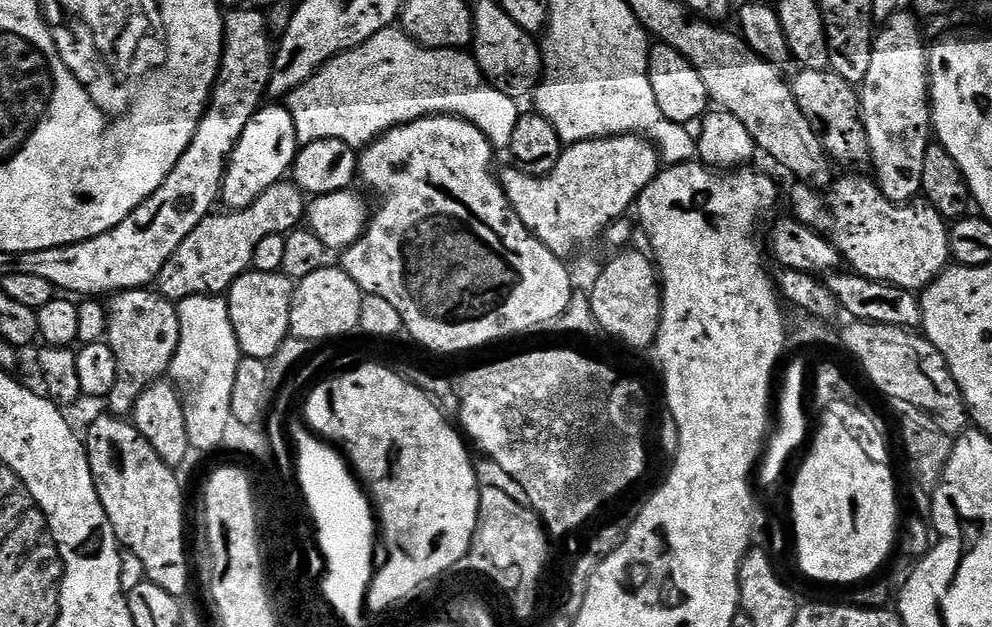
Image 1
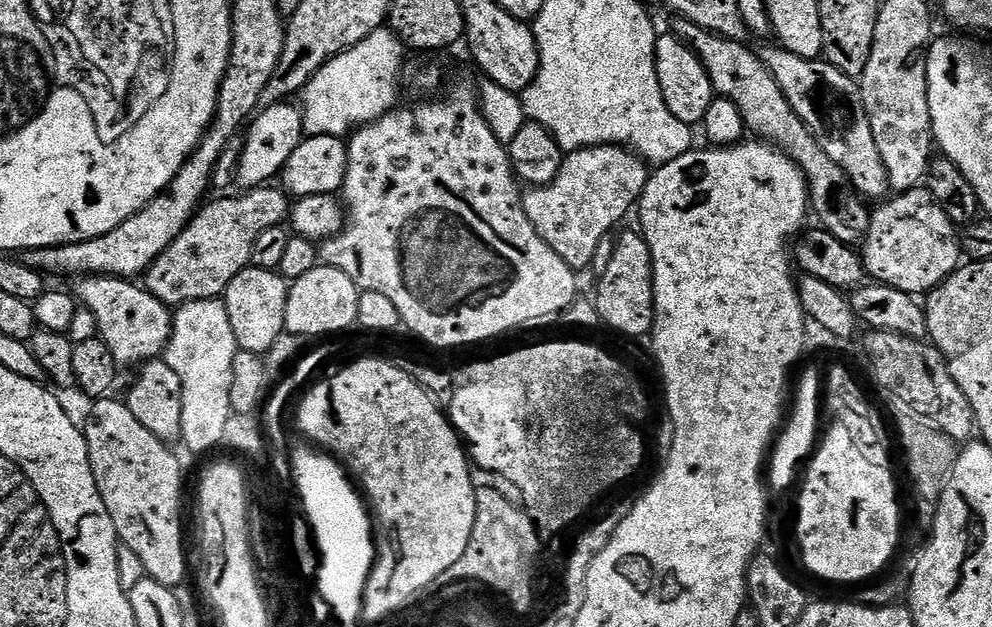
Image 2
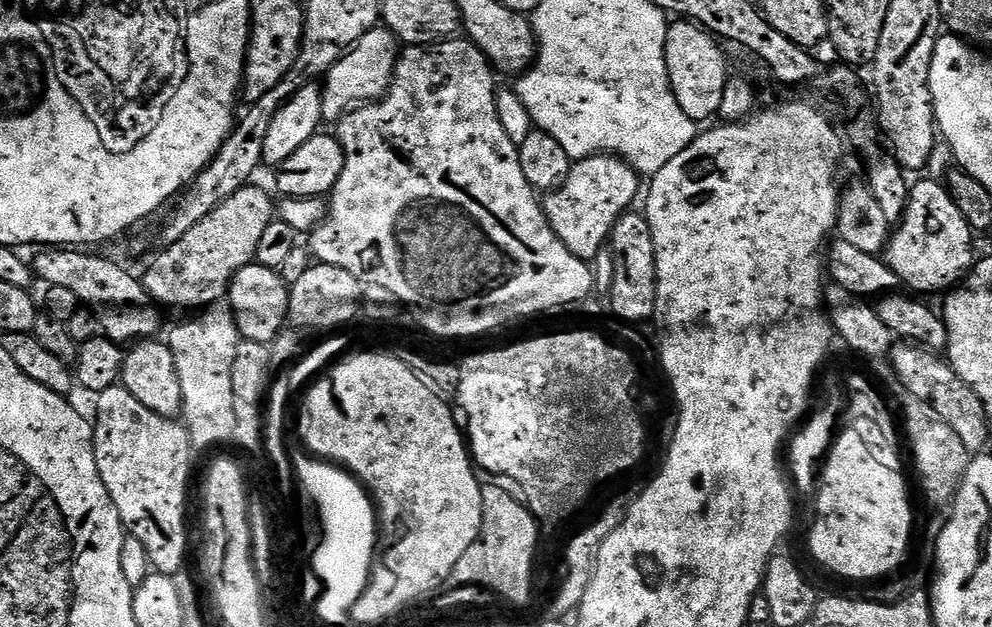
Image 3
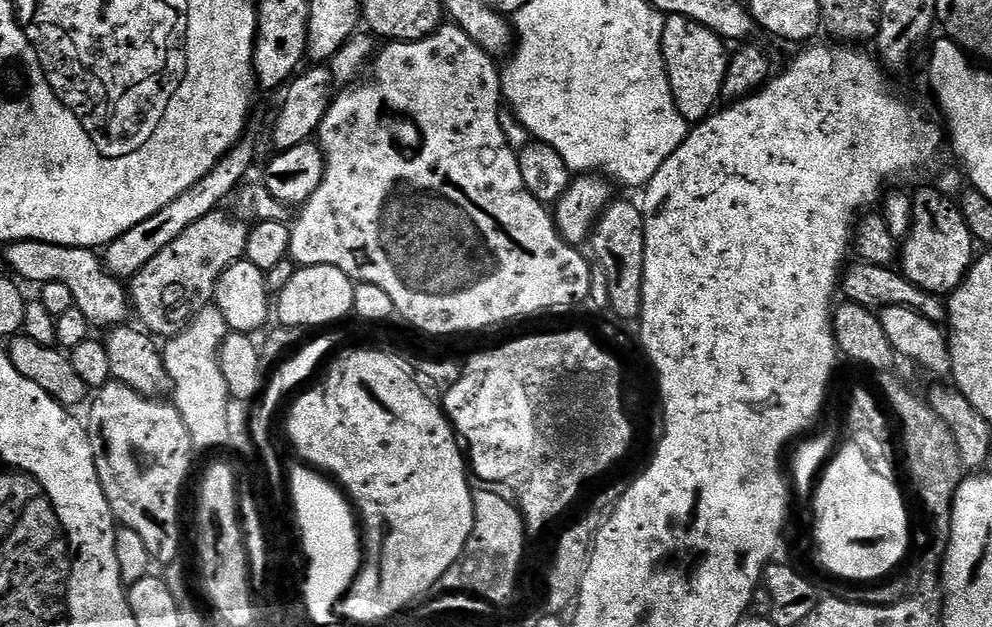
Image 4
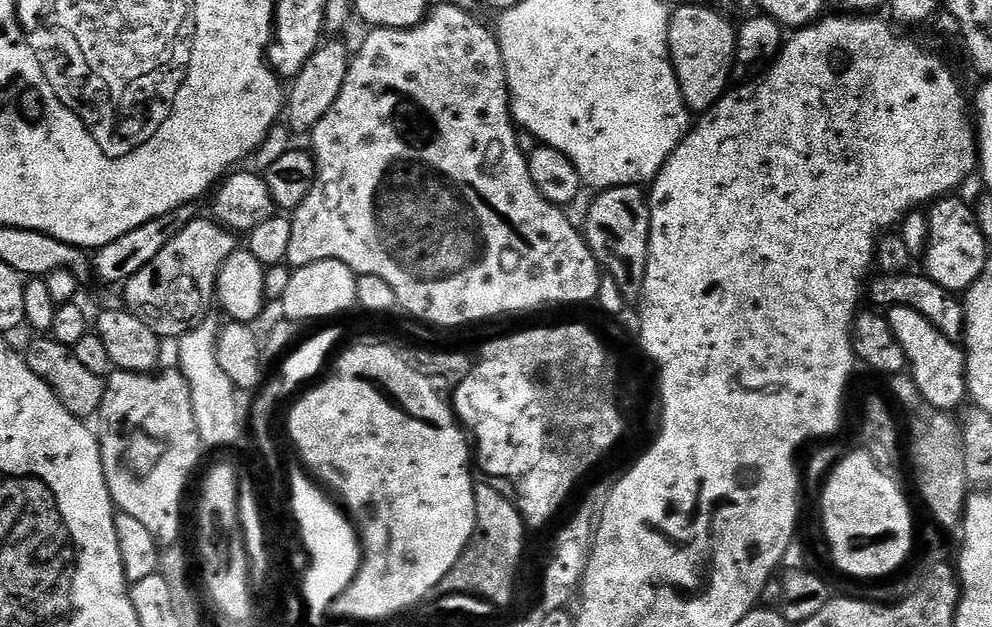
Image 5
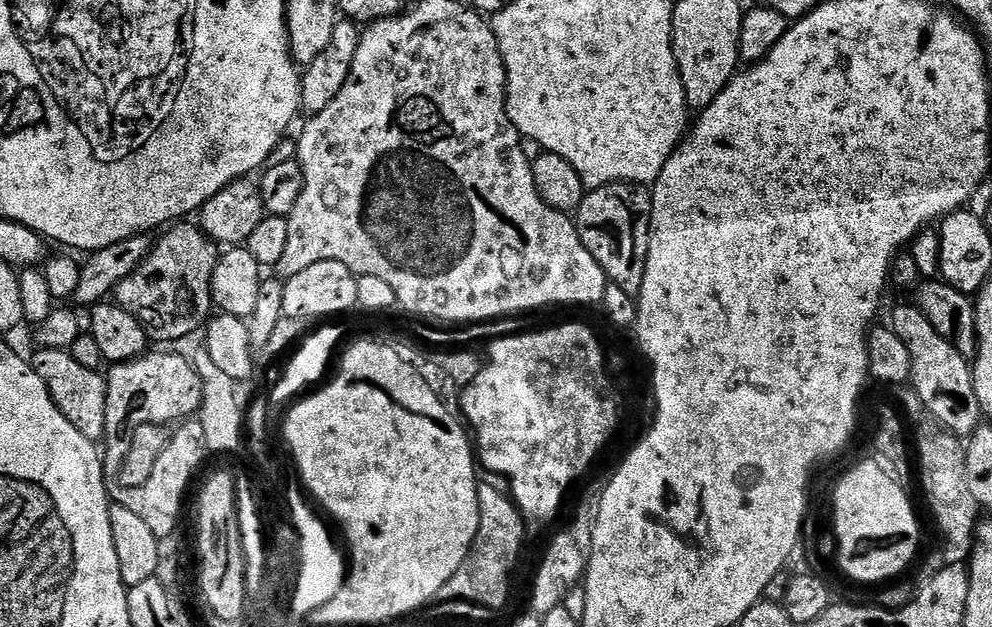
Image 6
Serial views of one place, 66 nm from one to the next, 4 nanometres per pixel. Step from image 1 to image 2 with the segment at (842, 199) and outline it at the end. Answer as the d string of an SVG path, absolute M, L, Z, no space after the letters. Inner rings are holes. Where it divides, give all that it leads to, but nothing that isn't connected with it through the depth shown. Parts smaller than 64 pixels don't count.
M919 186L908 192L901 192L891 197L889 204L884 204L870 218L866 228L866 243L862 248L862 259L869 277L879 283L902 290L906 294L920 298L932 292L947 276L952 275L962 264L961 237L957 225L946 214L941 204L937 204L927 187Z

